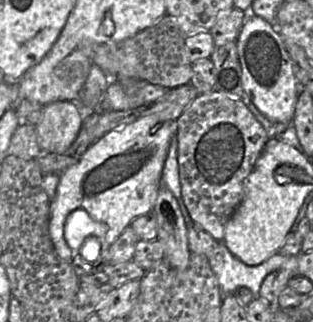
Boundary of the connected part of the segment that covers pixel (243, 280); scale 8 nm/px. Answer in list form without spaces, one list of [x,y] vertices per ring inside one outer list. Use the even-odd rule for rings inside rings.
[[[223,241],[208,255],[223,296],[234,294],[241,287],[247,287],[255,299],[260,297],[261,285],[267,275],[282,268],[289,258],[290,256],[276,253],[257,266],[249,266],[236,258]]]

